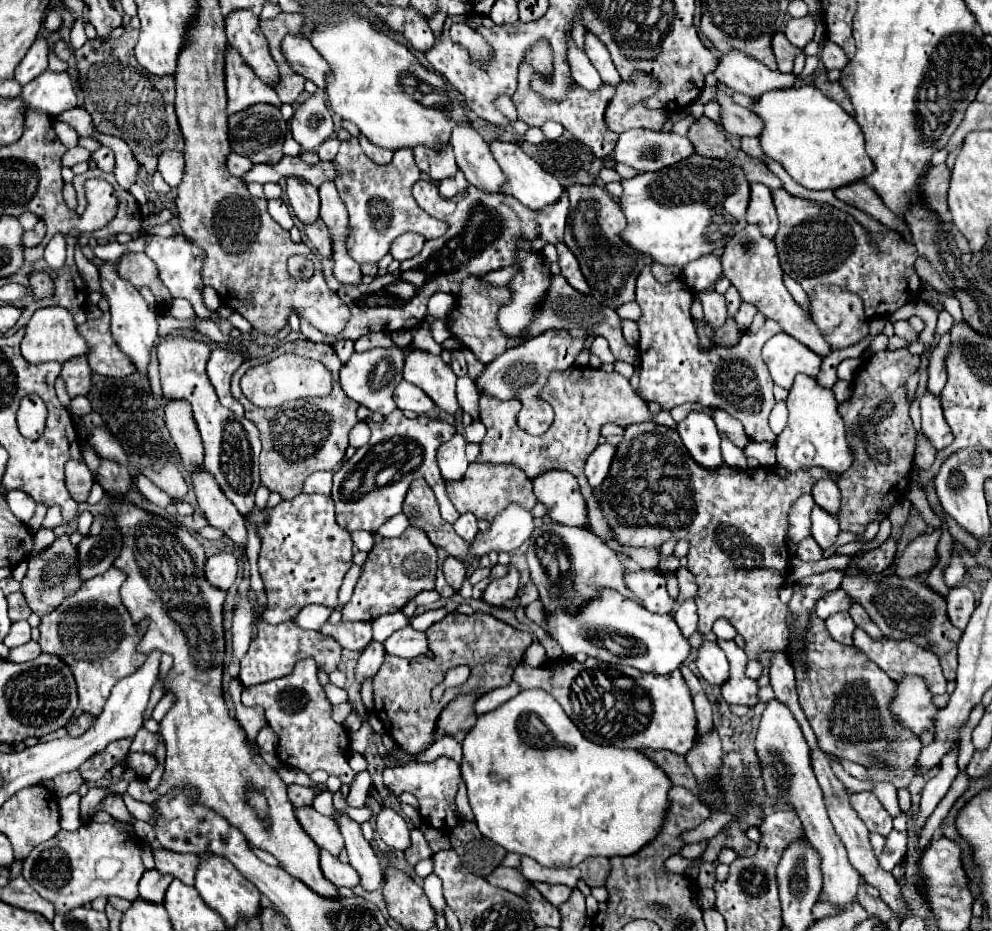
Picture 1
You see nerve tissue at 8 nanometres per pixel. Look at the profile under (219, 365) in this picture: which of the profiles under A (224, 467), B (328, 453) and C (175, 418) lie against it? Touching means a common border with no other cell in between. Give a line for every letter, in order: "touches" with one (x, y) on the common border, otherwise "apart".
A: touches (214, 388)
B: touches (241, 404)
C: apart

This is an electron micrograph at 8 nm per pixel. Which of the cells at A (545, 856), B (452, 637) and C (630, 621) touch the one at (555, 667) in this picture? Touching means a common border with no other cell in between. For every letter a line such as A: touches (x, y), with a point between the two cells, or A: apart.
A: touches (575, 724)
B: touches (515, 669)
C: touches (632, 665)

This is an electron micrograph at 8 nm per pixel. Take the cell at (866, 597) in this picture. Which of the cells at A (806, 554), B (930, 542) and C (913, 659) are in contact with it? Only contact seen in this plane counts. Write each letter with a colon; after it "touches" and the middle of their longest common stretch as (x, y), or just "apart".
A: apart
B: touches (901, 575)
C: touches (923, 648)

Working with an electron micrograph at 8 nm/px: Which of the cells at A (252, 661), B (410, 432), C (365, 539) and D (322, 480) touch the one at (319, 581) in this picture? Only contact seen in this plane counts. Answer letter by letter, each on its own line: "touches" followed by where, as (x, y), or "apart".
A: touches (273, 623)
B: touches (335, 517)
C: touches (351, 541)
D: touches (316, 493)

